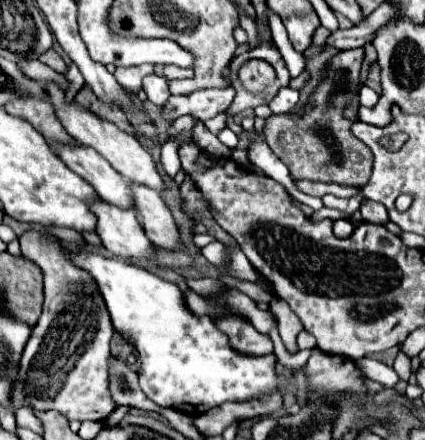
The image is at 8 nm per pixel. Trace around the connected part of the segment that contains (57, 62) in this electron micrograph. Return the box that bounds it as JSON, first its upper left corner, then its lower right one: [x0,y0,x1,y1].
[39,49,67,73]

